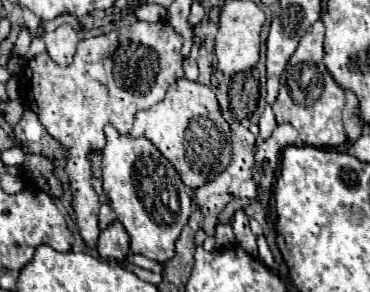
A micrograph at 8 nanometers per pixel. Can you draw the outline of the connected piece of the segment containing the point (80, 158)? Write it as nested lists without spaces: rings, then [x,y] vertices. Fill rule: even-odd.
[[[137,21],[113,29],[109,33],[81,39],[77,45],[75,61],[67,67],[59,67],[47,53],[41,53],[25,63],[21,95],[23,103],[39,117],[47,133],[65,147],[65,173],[71,183],[71,205],[75,209],[75,221],[87,247],[97,243],[97,213],[99,197],[91,185],[89,153],[105,147],[103,127],[111,123],[119,133],[133,129],[133,117],[139,109],[149,109],[163,101],[167,87],[183,77],[183,39],[167,21],[147,23]]]

